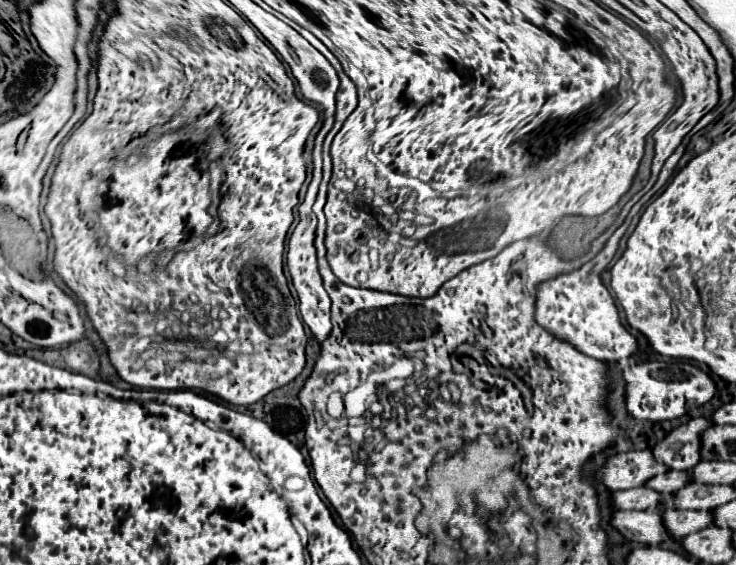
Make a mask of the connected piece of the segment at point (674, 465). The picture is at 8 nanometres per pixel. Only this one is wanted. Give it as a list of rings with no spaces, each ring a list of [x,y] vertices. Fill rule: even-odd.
[[[692,418],[688,424],[682,424],[680,428],[672,430],[656,448],[654,456],[658,456],[660,462],[668,464],[672,470],[688,470],[694,468],[702,460],[702,434],[710,428],[708,418]]]

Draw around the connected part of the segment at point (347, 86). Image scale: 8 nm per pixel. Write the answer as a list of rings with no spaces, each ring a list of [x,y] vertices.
[[[326,46],[322,48],[322,54],[328,58],[328,62],[336,68],[336,72],[338,72],[338,76],[340,76],[340,90],[338,90],[338,94],[336,94],[336,122],[334,122],[332,130],[328,132],[328,136],[326,136],[326,140],[324,140],[324,142],[328,142],[328,144],[332,144],[334,136],[336,136],[336,132],[342,128],[344,120],[356,110],[356,106],[358,106],[358,94],[356,94],[354,82],[344,74],[344,70],[342,70],[338,58],[336,58]]]

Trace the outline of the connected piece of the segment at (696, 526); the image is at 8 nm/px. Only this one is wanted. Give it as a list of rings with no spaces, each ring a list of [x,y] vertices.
[[[666,510],[664,524],[668,528],[668,534],[674,538],[684,538],[692,532],[704,530],[714,524],[714,514],[708,510]]]

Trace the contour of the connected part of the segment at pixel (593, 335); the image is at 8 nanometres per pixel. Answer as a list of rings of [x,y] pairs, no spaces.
[[[676,152],[666,160],[656,186],[642,196],[634,205],[634,208],[630,210],[622,226],[606,242],[606,248],[602,250],[602,254],[598,254],[592,262],[584,264],[580,270],[570,272],[570,274],[564,274],[564,276],[558,276],[556,280],[550,280],[548,284],[542,284],[540,286],[540,290],[538,290],[538,302],[536,302],[536,322],[540,326],[544,326],[546,330],[550,330],[554,336],[558,336],[558,338],[574,344],[580,352],[584,352],[584,354],[588,354],[592,358],[598,358],[598,360],[620,362],[620,360],[630,358],[630,356],[634,356],[638,352],[638,340],[622,324],[620,312],[616,308],[616,302],[614,302],[610,290],[602,284],[600,274],[606,270],[606,266],[610,264],[610,260],[618,252],[618,242],[620,242],[620,238],[624,236],[631,226],[634,216],[672,178],[674,168],[676,168]]]

